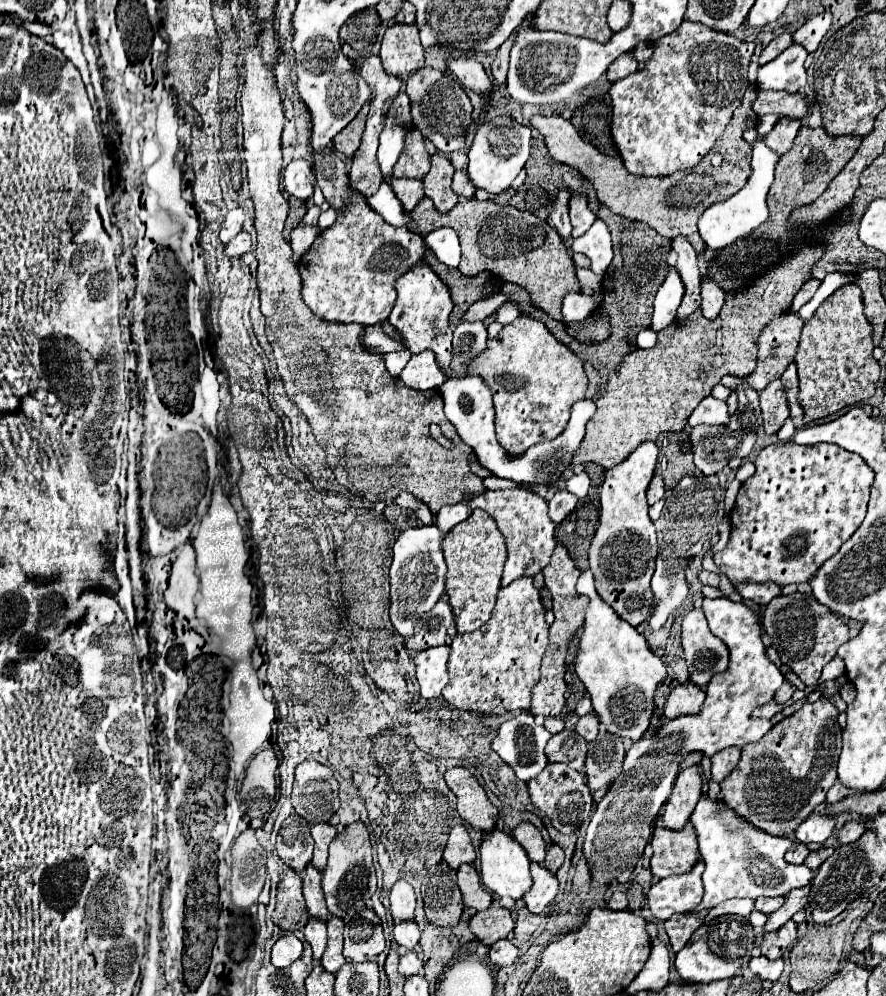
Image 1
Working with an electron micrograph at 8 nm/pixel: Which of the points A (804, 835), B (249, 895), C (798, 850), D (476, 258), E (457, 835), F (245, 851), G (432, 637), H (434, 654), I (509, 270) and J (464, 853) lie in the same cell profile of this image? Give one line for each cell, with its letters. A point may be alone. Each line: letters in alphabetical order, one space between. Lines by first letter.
A
B F
C
D I
E J
G
H

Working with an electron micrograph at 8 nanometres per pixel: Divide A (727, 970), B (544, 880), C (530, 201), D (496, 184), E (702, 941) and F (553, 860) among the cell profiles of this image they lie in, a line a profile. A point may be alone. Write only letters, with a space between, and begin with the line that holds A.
A E
B
C
D
F

